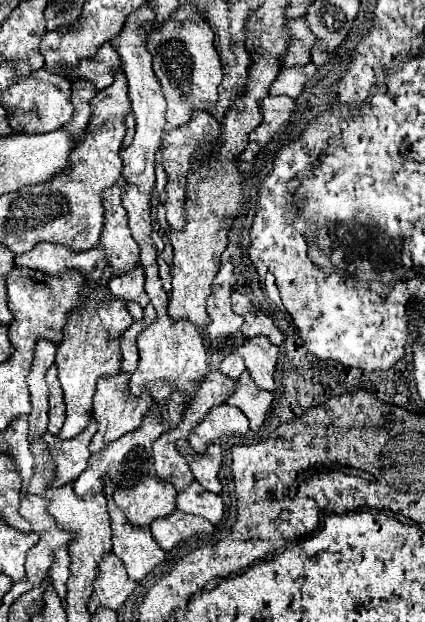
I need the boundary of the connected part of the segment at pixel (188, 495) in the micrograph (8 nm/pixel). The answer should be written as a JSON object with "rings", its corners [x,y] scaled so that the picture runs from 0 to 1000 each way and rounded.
{"rings":[[[452,775],[442,785],[433,785],[428,791],[414,794],[414,814],[428,823],[466,826],[466,830],[494,836],[499,842],[513,842],[522,836],[522,823],[527,823],[522,801],[513,794],[480,788],[461,775]]]}

